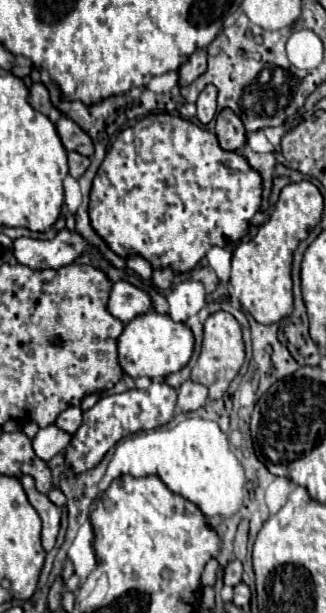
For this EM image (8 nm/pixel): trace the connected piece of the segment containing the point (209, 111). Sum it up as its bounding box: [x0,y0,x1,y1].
[196,84,218,124]

